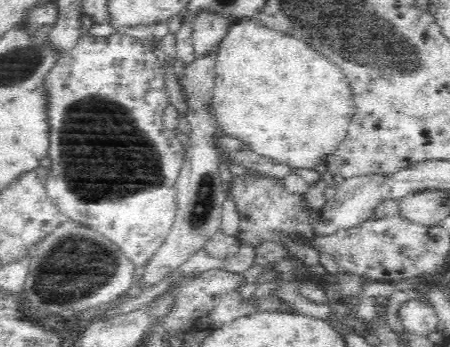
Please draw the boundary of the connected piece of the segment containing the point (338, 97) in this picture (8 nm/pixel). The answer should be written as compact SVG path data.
M242 19L233 21L227 28L227 33L219 44L219 49L215 54L215 81L213 88L212 104L215 119L219 130L224 135L232 136L240 142L247 144L247 148L252 150L258 156L264 156L268 160L278 162L278 164L286 164L290 168L311 168L324 162L325 156L334 152L337 144L347 135L347 128L354 114L353 94L347 78L343 75L341 68L336 66L328 57L322 56L317 50L314 52L306 42L298 40L299 37L286 36L282 32L274 32L274 29L268 28L266 25L254 19Z

